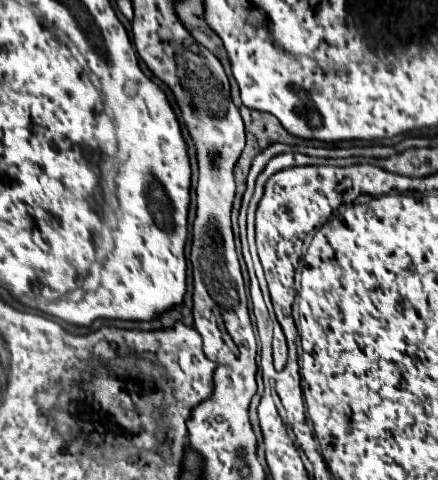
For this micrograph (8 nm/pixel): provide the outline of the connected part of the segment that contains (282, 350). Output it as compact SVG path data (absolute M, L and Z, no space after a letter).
M278 342L278 344L280 346L272 346L272 348L274 348L274 368L280 372L286 364L286 358L288 358L288 346L286 344L282 346L282 342Z

